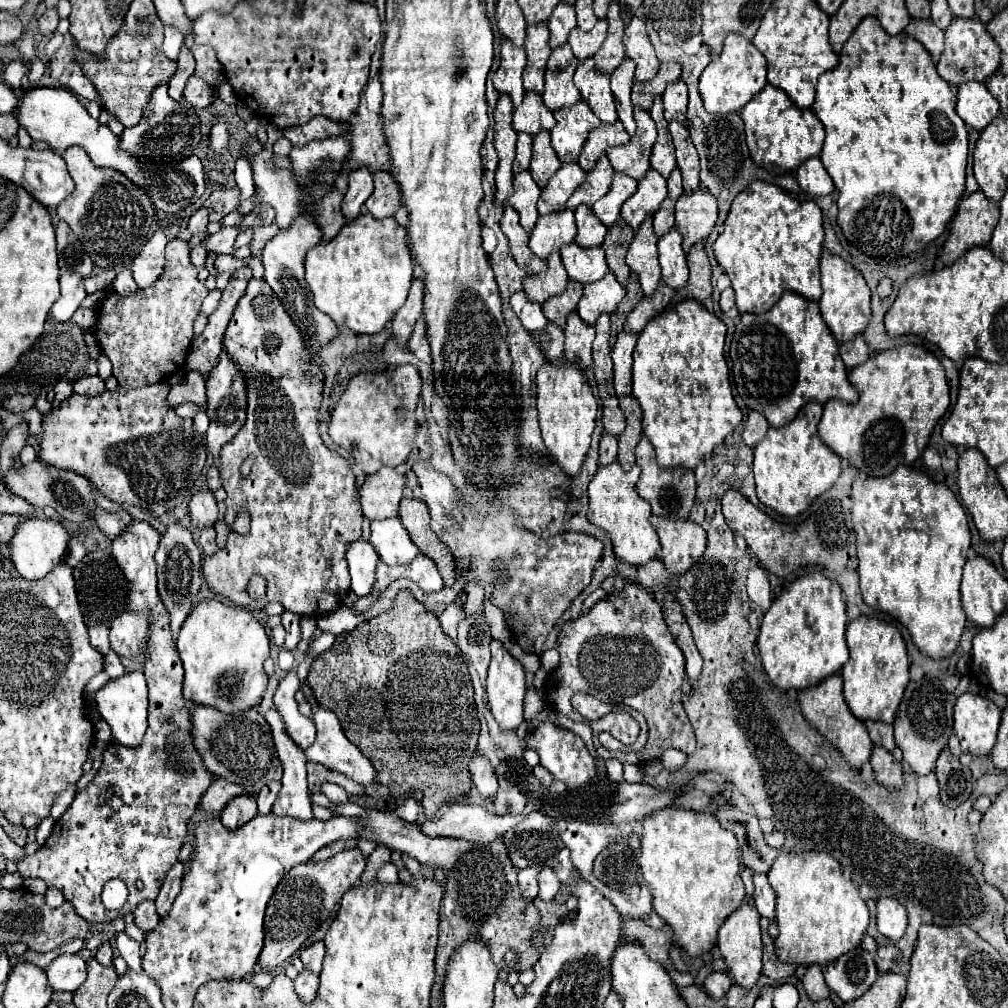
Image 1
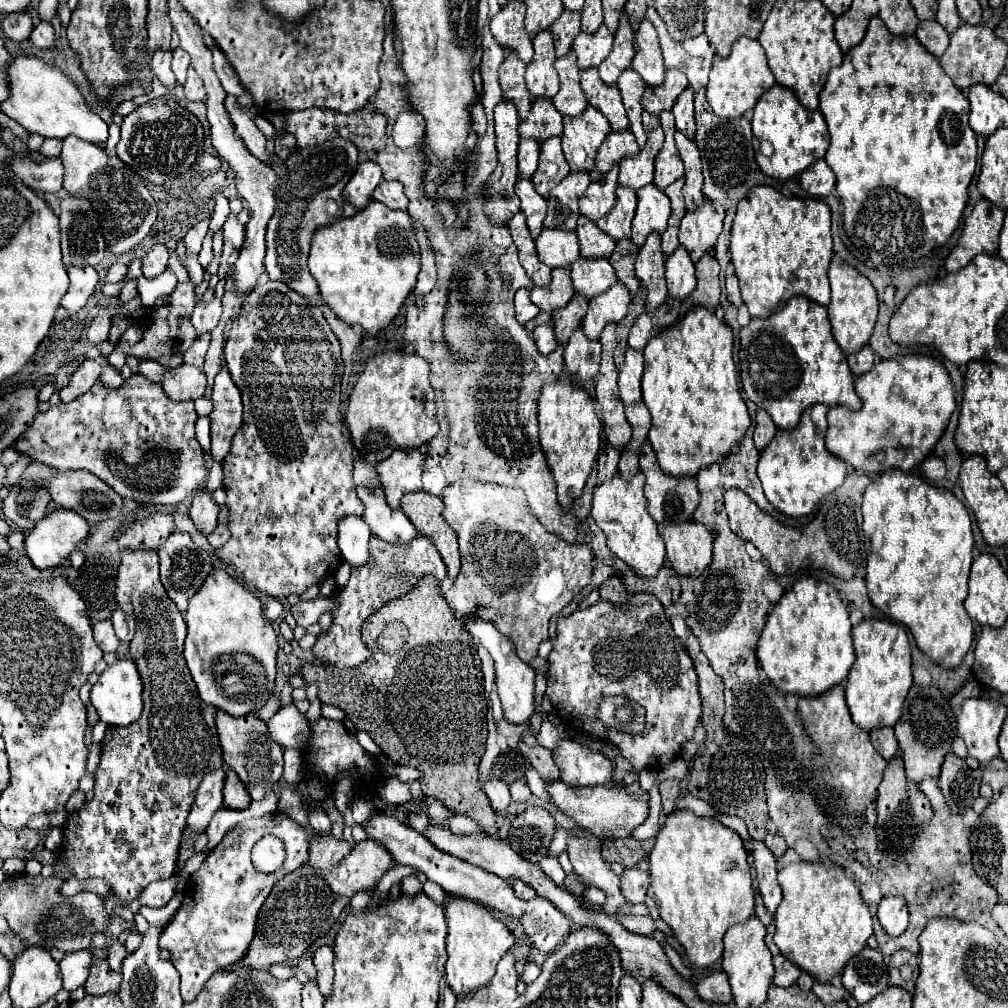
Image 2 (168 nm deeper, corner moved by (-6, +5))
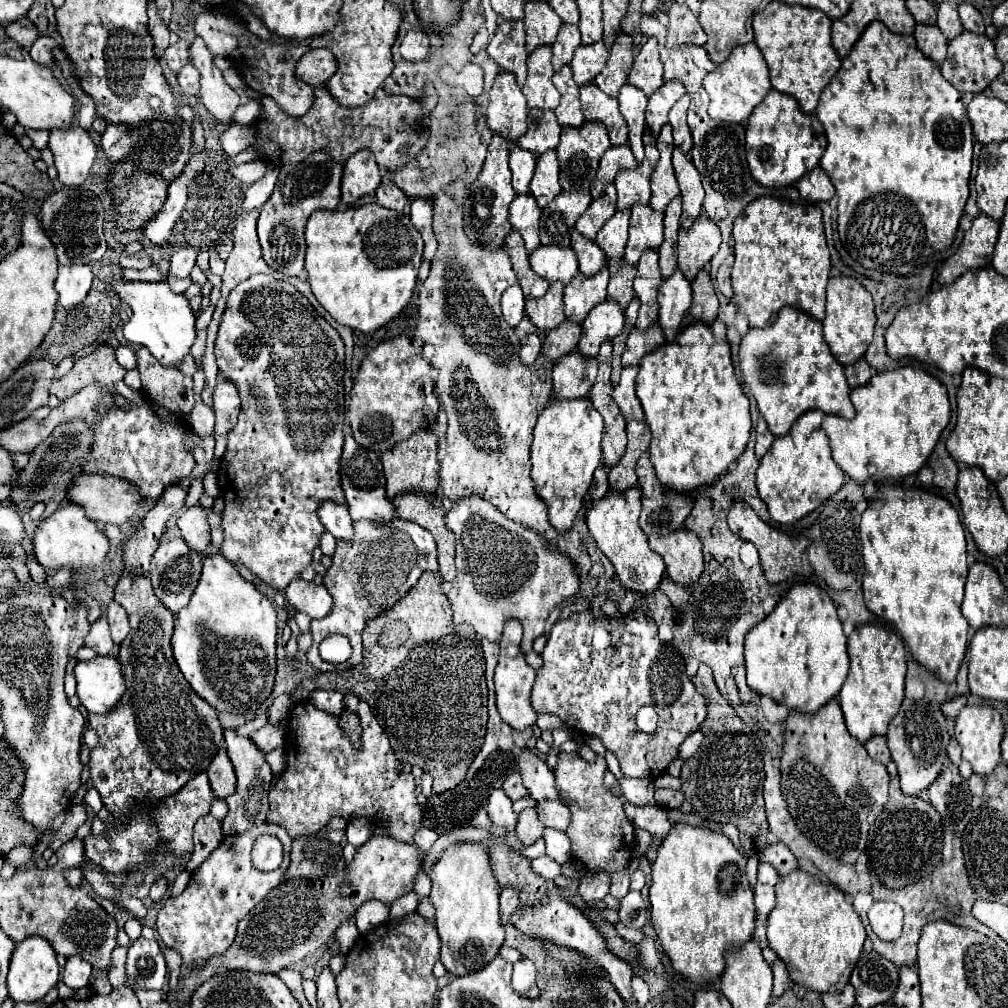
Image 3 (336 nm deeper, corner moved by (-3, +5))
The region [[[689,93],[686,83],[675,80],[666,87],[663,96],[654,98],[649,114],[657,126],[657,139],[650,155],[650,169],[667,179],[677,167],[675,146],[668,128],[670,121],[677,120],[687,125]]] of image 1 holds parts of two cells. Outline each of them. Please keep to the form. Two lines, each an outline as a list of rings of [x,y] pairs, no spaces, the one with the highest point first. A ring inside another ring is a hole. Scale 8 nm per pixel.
[[[678,79],[668,85],[662,96],[662,101],[664,118],[668,123],[677,120],[680,124],[687,125],[689,93],[684,81]]]
[[[662,97],[654,98],[649,114],[657,126],[657,139],[654,141],[650,155],[650,169],[656,170],[667,179],[677,167],[675,146],[668,128],[668,121],[663,114]]]

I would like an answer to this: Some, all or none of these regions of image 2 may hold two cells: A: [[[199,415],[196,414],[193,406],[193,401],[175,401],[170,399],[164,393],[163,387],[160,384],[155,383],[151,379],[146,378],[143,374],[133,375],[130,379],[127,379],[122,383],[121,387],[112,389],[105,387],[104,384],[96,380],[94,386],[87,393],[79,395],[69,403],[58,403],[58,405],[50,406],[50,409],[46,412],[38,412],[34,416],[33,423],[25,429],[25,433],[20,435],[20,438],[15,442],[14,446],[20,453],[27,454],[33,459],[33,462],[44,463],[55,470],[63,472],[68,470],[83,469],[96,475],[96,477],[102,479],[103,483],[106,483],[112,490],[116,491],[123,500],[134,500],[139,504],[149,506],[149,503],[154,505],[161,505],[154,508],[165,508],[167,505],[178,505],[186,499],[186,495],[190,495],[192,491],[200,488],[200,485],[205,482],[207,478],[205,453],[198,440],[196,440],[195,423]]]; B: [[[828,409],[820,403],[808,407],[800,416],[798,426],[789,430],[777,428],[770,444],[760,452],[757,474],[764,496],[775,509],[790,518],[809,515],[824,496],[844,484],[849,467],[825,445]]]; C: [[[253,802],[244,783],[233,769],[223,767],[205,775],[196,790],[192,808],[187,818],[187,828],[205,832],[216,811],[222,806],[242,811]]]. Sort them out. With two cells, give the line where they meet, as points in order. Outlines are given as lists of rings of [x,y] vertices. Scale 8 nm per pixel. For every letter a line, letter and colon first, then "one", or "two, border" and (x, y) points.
A: one
B: one
C: two, border (226, 768), (226, 781), (222, 790), (223, 805)

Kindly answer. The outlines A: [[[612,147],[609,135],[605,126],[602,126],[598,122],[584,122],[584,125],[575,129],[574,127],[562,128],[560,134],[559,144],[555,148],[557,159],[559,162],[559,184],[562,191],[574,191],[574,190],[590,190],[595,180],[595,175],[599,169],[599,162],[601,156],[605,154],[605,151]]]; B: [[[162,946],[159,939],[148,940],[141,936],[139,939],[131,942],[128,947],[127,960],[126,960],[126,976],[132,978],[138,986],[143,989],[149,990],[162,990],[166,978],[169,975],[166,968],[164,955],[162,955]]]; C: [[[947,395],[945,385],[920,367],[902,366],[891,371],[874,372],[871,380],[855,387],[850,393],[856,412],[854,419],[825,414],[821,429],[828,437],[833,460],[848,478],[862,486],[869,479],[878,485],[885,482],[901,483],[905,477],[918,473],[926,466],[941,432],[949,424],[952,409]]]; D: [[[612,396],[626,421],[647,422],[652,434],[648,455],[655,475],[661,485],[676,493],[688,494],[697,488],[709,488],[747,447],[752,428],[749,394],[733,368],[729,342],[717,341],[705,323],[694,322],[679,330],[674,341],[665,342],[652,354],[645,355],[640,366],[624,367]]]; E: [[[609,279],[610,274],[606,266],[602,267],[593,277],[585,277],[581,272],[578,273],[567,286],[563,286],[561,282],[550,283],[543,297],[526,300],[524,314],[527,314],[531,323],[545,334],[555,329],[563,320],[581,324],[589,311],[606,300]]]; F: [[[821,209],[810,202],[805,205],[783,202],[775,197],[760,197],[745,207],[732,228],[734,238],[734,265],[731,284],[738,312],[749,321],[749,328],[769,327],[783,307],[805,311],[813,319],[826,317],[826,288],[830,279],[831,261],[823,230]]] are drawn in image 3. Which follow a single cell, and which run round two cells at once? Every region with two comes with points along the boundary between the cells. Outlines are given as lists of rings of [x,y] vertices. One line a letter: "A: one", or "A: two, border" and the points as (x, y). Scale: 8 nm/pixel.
A: one
B: one
C: one
D: two, border (638, 366), (635, 377), (635, 393), (642, 406), (646, 421)
E: two, border (564, 286), (563, 313), (566, 319)
F: one

